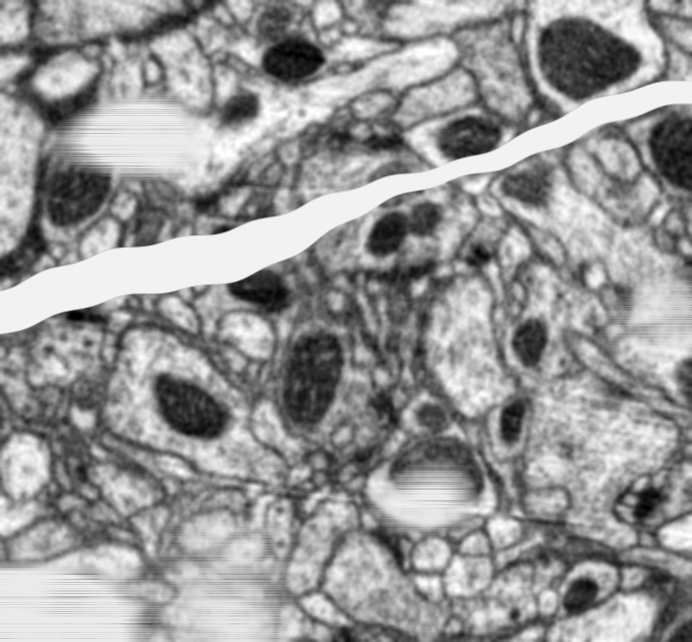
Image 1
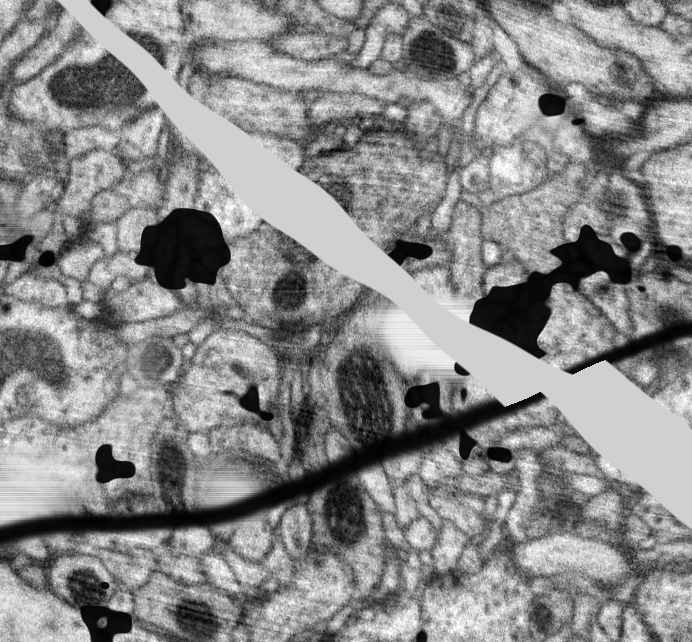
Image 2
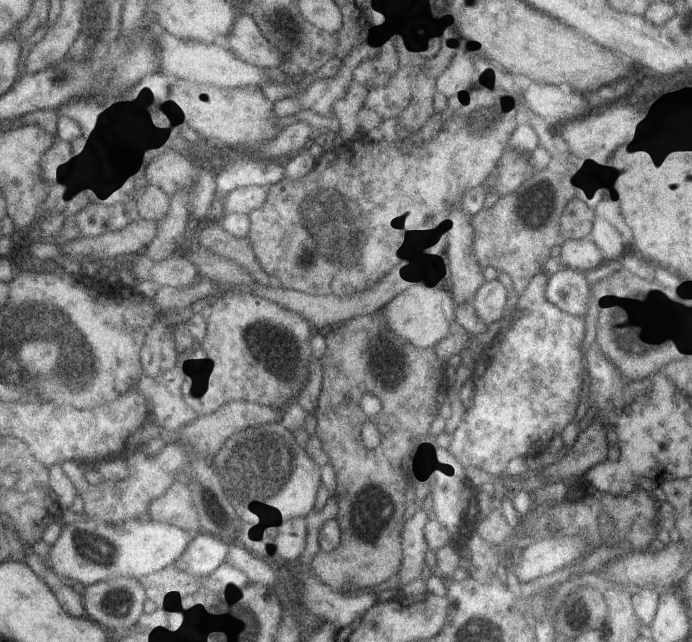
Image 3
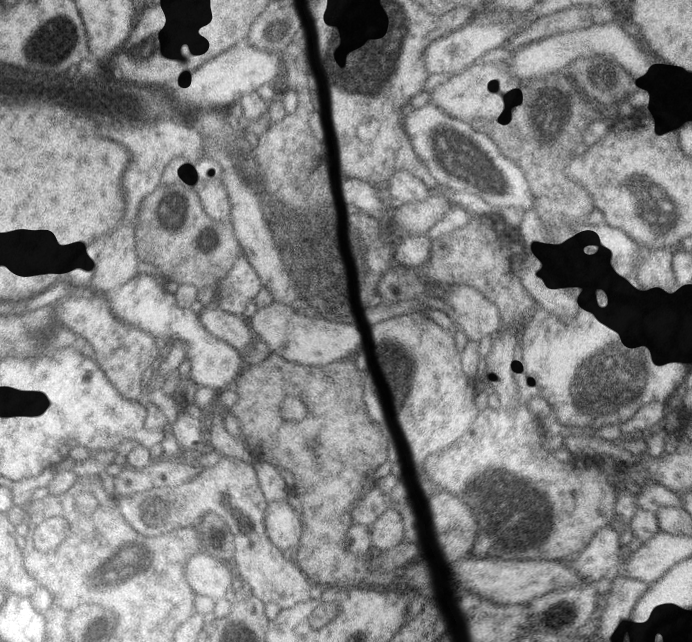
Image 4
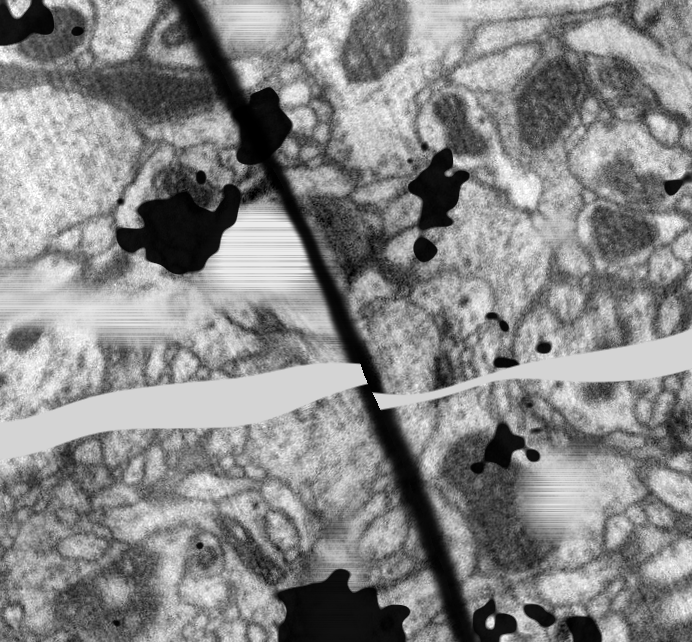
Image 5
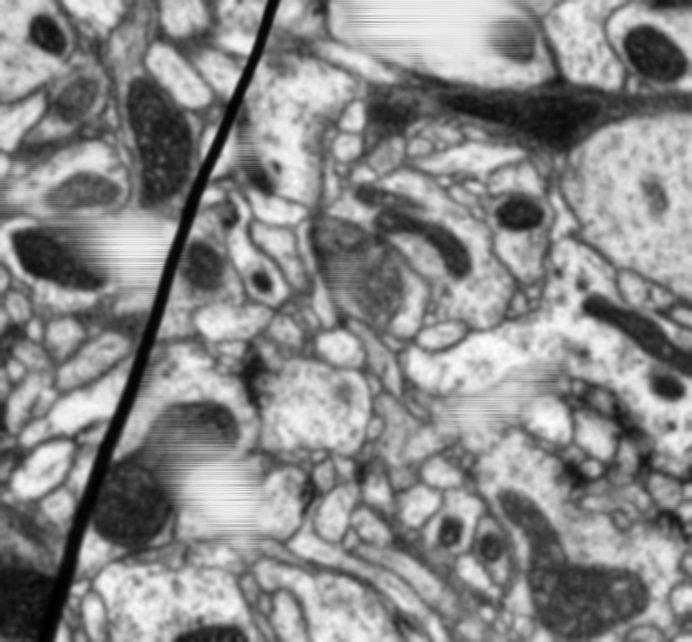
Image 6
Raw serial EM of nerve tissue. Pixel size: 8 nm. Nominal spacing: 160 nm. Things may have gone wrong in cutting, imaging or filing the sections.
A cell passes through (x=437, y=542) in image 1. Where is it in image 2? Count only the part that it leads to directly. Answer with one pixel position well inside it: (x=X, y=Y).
(x=253, y=539)

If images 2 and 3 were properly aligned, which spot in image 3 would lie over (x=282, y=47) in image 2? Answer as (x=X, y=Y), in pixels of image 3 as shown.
(x=267, y=53)

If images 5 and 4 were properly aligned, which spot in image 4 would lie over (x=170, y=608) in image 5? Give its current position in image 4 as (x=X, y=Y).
(x=187, y=595)

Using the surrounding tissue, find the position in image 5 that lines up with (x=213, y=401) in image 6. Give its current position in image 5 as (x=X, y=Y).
(x=458, y=416)

